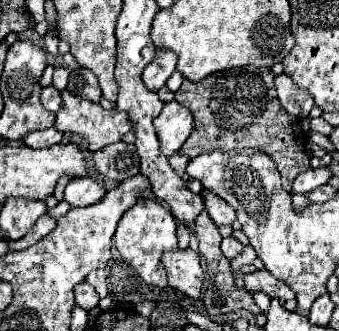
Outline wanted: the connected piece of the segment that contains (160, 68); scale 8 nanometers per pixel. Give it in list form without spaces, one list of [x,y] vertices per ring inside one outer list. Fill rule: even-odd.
[[[157,49],[155,59],[143,71],[143,83],[149,91],[159,91],[171,77],[177,65],[177,55],[169,49]]]

